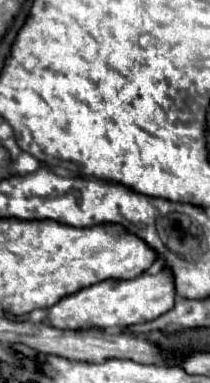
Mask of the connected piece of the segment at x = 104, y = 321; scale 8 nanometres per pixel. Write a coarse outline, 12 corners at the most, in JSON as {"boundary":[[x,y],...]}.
{"boundary":[[165,266],[49,308],[61,330],[133,326],[175,306]]}

